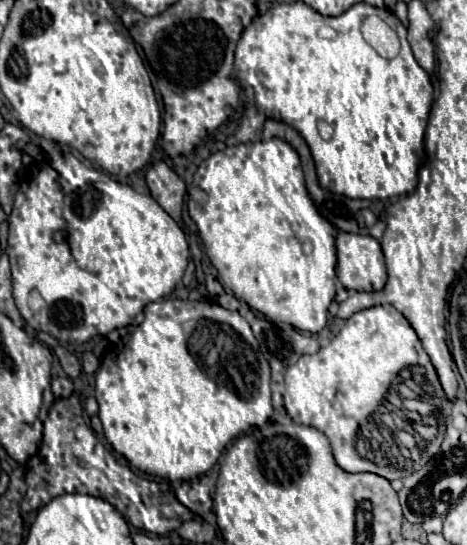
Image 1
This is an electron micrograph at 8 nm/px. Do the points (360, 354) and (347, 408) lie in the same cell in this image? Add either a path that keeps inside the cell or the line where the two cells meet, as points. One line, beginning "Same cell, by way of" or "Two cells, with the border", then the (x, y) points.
Same cell, by way of (357, 402)

